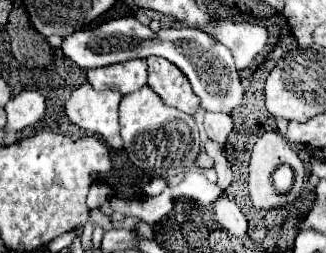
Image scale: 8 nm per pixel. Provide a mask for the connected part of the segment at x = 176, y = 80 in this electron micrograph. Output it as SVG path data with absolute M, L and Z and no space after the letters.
M149 57L149 87L167 103L187 115L195 115L199 111L199 99L193 93L187 77L167 59Z

